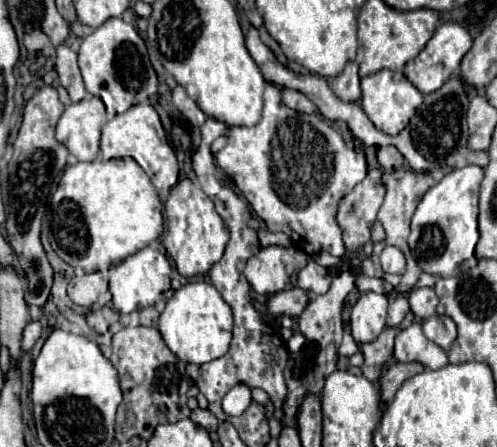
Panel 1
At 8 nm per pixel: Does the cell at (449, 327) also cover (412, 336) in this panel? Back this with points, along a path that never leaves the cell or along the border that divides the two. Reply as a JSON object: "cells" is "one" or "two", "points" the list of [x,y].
{"cells":"two","points":[[421,321],[423,333],[431,341],[433,341],[433,343],[437,343],[439,347],[442,347],[443,349],[445,349],[445,351],[448,351]]}

